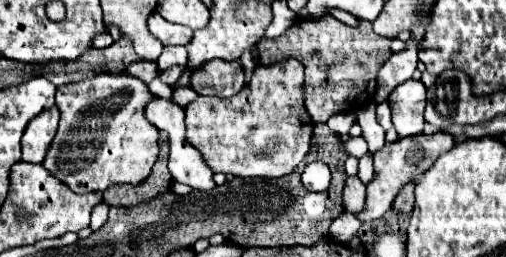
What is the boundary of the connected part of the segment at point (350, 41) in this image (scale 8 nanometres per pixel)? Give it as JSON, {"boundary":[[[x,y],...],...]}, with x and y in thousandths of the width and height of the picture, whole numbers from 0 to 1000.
{"boundary":[[[640,66],[632,82],[585,74],[585,89],[549,152],[514,152],[506,191],[518,253],[553,245],[569,222],[581,222],[601,253],[605,424],[621,479],[644,479],[660,440],[696,424],[715,354],[735,370],[743,354],[743,284],[775,214],[771,152],[743,136],[731,82],[715,82],[708,113],[696,113],[660,66]]]}

